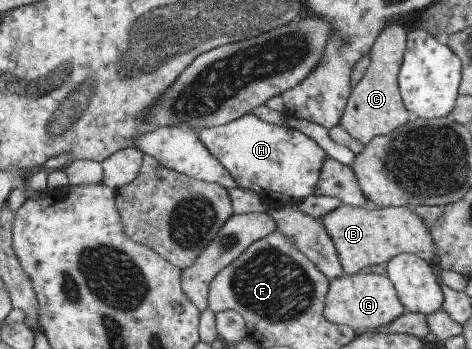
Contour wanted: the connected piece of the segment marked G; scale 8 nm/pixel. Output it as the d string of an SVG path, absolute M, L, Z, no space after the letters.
M362 271L332 279L329 283L328 296L324 301L324 317L329 322L335 325L348 325L359 333L377 331L404 313L394 287L387 277Z

